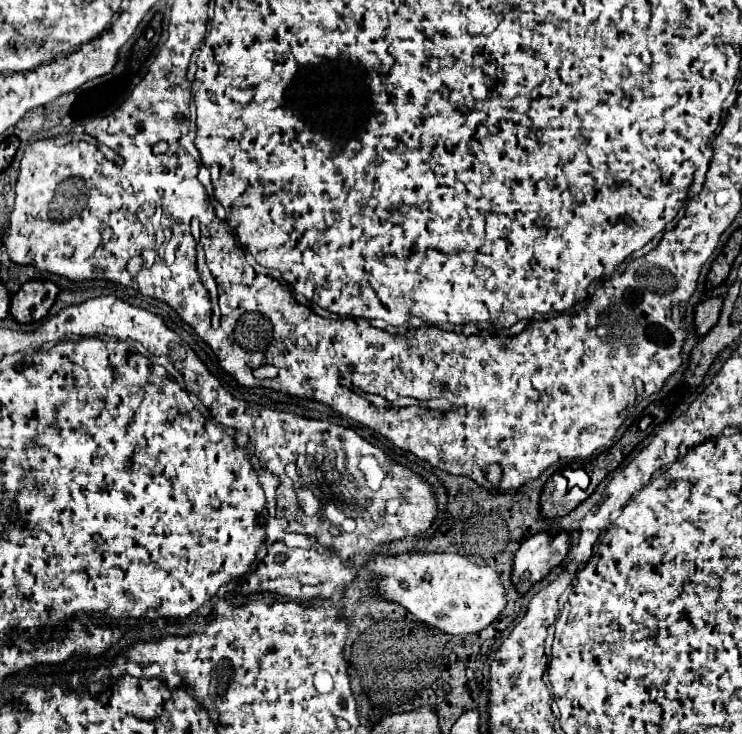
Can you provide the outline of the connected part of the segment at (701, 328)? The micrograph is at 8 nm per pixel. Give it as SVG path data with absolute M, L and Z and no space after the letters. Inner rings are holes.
M720 295L720 297L704 299L696 307L696 331L698 331L698 335L706 335L718 323L718 317L720 317L720 311L722 311L722 303L724 303L724 297Z

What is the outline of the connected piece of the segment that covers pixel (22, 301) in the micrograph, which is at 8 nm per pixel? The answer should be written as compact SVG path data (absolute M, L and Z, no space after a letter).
M46 279L26 281L20 291L12 297L10 315L18 323L30 323L42 319L58 295L58 285Z

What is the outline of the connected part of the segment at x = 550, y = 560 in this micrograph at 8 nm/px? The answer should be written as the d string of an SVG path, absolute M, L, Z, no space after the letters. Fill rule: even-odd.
M560 531L558 535L550 533L534 533L530 535L514 555L512 581L518 583L524 573L530 573L528 583L534 585L542 577L546 577L570 551L570 535Z

